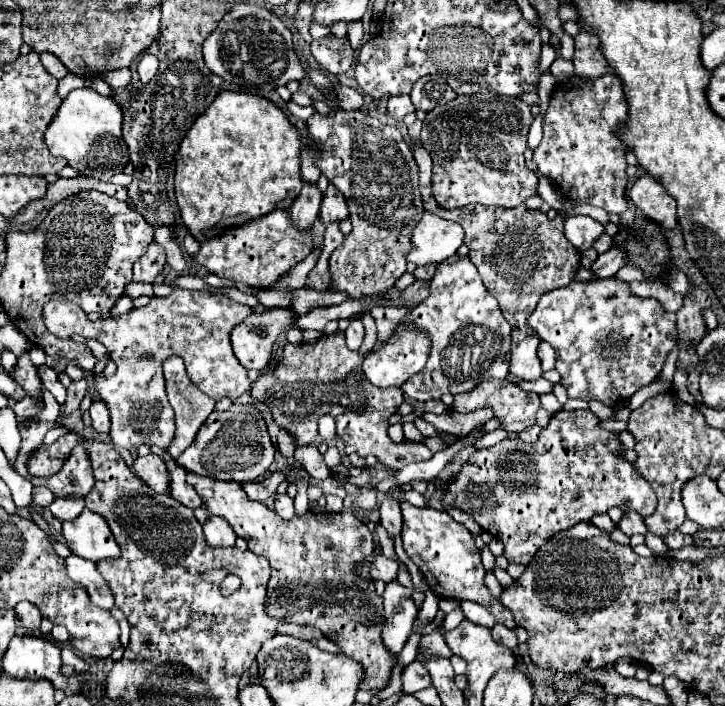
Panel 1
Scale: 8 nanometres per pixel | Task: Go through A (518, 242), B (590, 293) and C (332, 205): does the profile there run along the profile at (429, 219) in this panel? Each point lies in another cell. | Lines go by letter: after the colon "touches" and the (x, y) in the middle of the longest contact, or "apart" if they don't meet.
A: touches (449, 220)
B: apart
C: apart

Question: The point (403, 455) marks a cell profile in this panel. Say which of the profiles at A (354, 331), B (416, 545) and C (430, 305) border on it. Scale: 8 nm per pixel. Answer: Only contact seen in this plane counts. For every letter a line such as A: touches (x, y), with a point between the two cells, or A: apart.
A: touches (347, 345)
B: apart
C: touches (403, 392)

